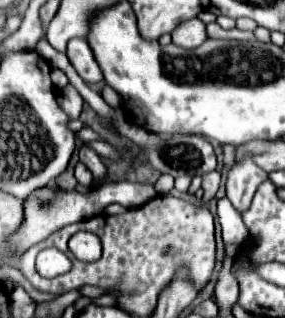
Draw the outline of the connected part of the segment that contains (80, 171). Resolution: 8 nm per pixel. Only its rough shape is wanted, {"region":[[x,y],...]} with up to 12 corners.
{"region":[[75,166],[75,178],[81,186],[89,188],[93,176],[89,174],[87,166]]}

